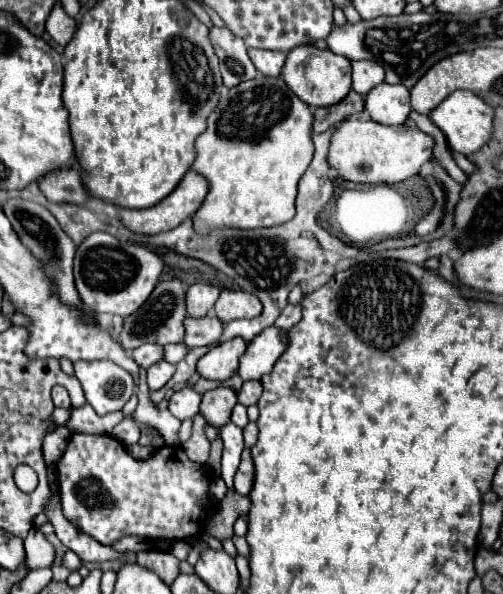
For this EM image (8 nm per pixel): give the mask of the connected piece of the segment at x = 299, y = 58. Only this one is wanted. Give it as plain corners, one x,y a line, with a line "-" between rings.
296,46
286,56
282,80
308,106
332,106
344,100
344,96
350,92
350,60
344,56
336,56
330,50
320,50
316,46

